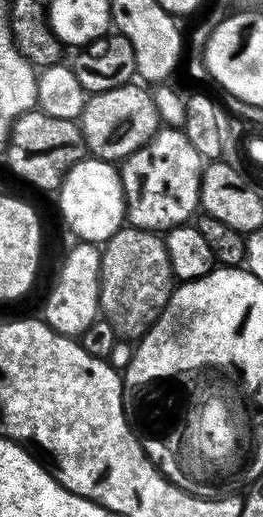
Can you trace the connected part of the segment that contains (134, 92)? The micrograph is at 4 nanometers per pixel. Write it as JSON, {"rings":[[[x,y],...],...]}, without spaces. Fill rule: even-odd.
{"rings":[[[138,84],[115,87],[110,91],[98,92],[88,97],[79,119],[81,134],[88,153],[107,163],[120,163],[132,156],[158,135],[161,119],[153,102],[153,95]],[[127,125],[121,137],[121,128]]]}

